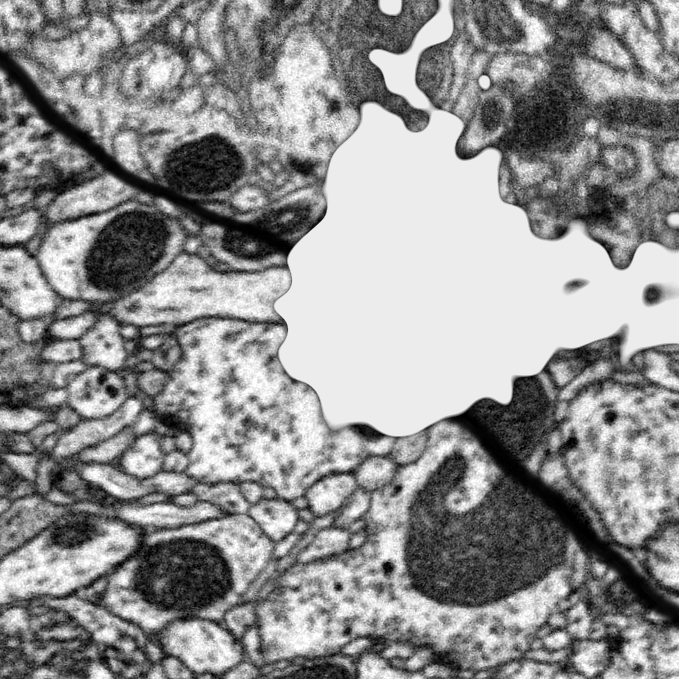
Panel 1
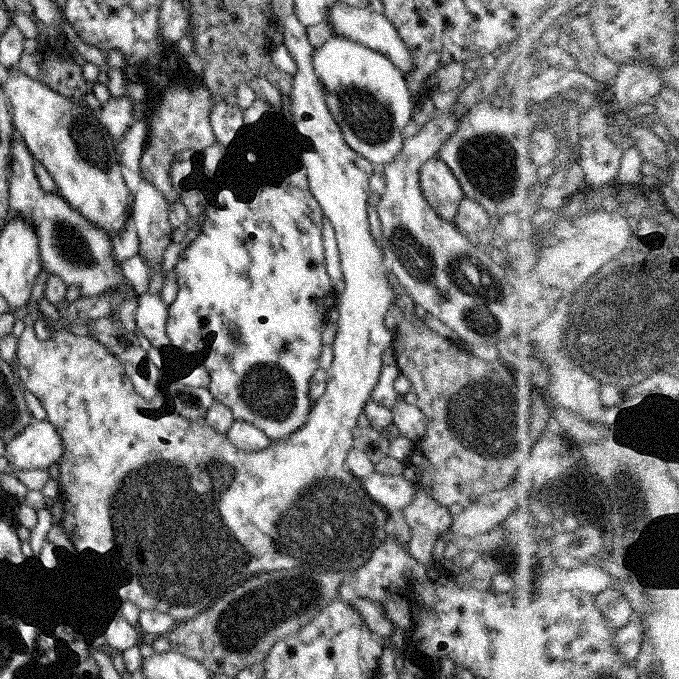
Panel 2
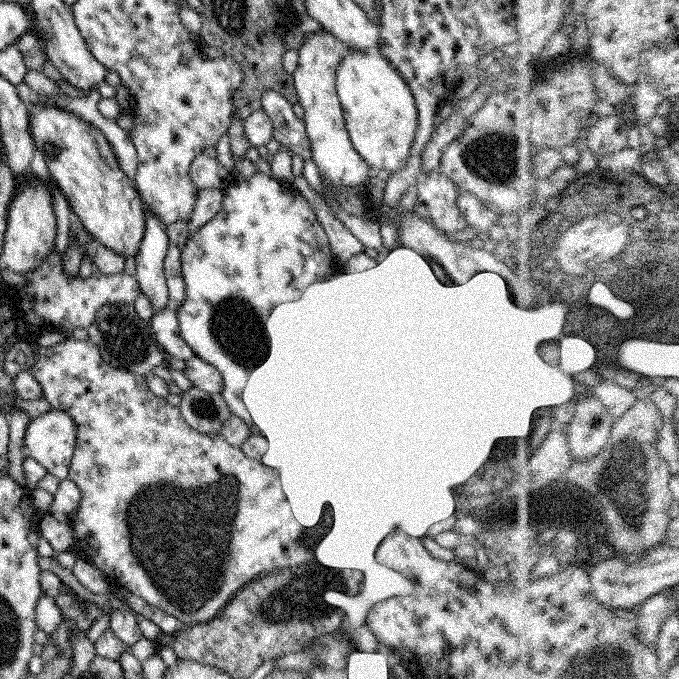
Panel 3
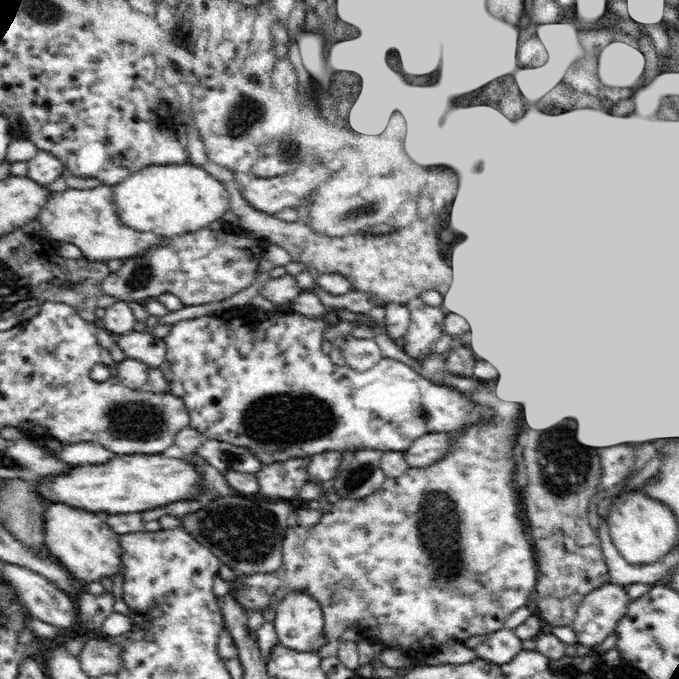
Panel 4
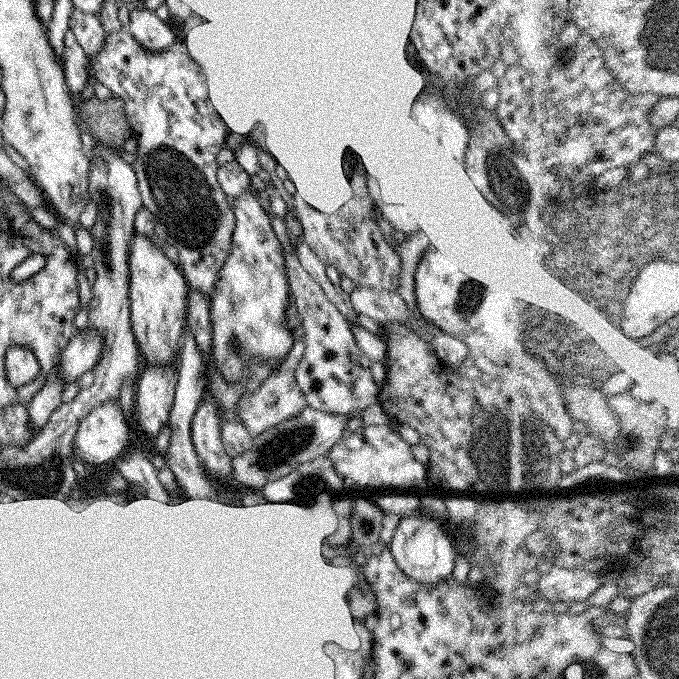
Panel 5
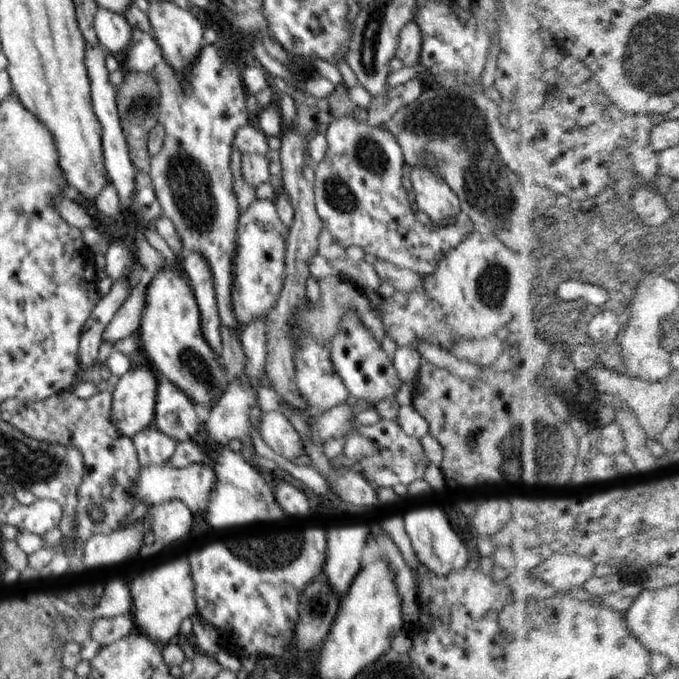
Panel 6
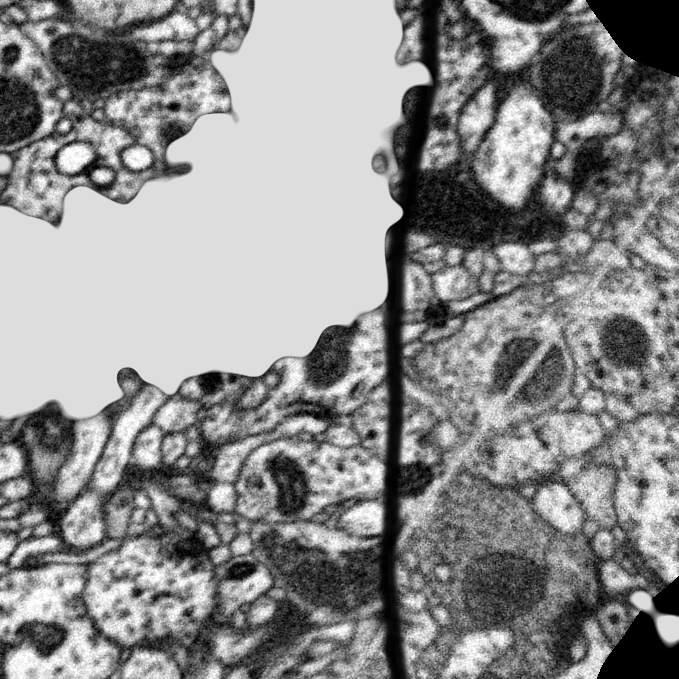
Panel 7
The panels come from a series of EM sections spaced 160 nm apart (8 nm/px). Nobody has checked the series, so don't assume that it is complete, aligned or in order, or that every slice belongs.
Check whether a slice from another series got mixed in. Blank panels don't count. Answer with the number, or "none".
none

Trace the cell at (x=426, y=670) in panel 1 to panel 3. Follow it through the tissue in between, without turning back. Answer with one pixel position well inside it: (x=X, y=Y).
(x=51, y=439)

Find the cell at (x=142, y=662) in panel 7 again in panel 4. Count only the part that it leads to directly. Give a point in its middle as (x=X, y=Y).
(x=88, y=219)

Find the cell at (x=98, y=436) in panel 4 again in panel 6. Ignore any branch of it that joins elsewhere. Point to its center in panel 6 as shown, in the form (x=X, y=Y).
(x=200, y=112)

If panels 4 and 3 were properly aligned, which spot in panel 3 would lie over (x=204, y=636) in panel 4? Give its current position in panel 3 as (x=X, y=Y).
(x=14, y=348)

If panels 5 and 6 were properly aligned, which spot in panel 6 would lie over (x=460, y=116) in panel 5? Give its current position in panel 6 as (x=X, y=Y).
(x=444, y=138)

